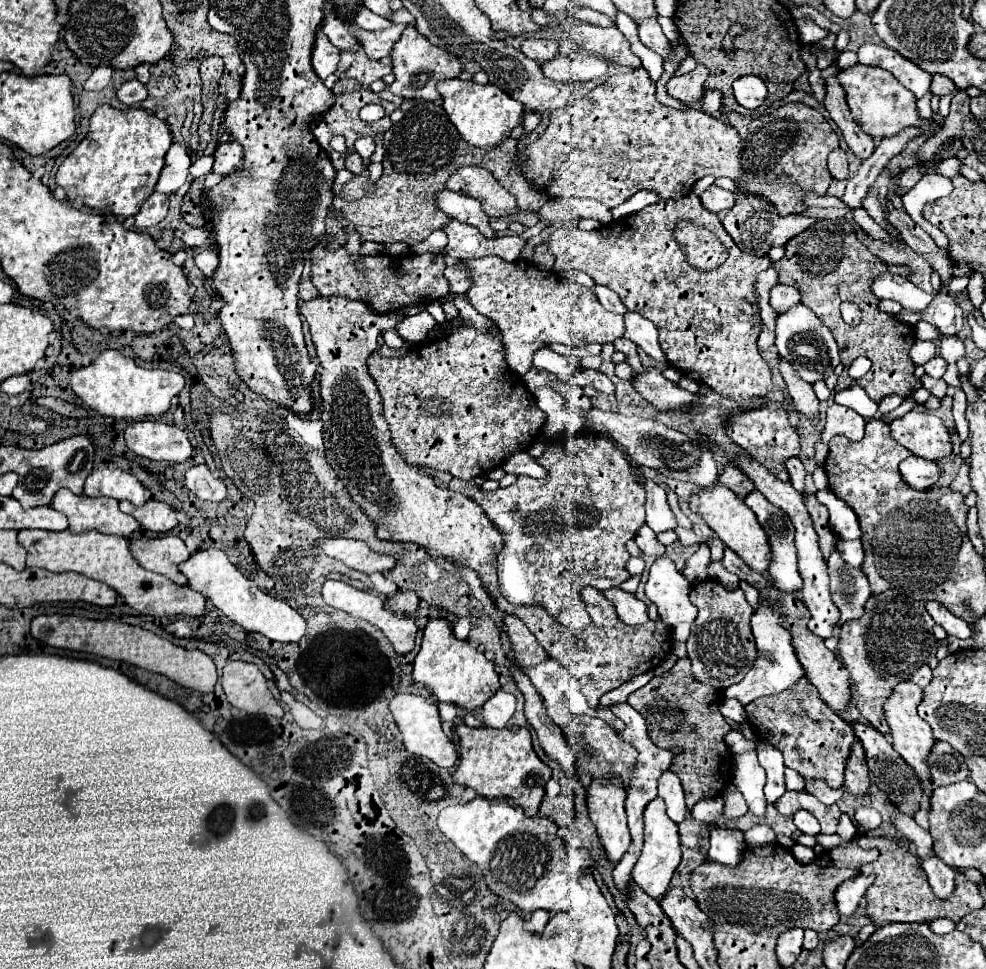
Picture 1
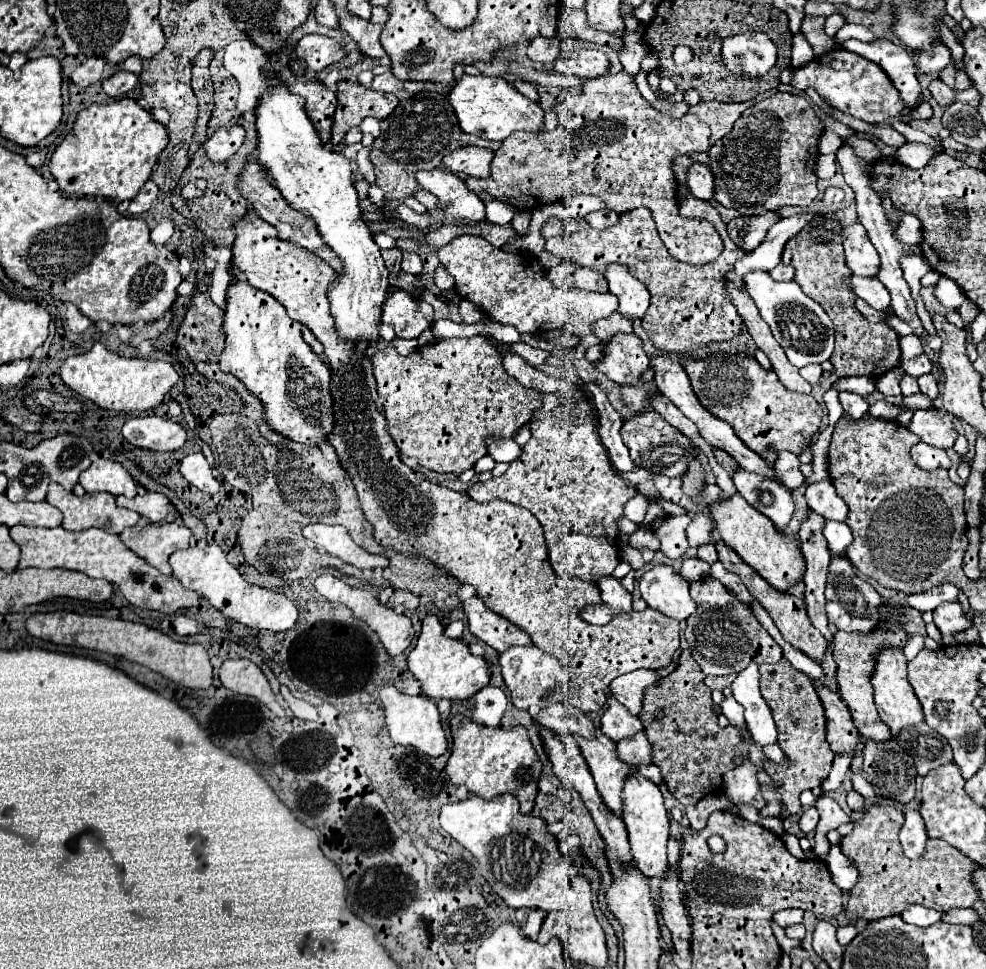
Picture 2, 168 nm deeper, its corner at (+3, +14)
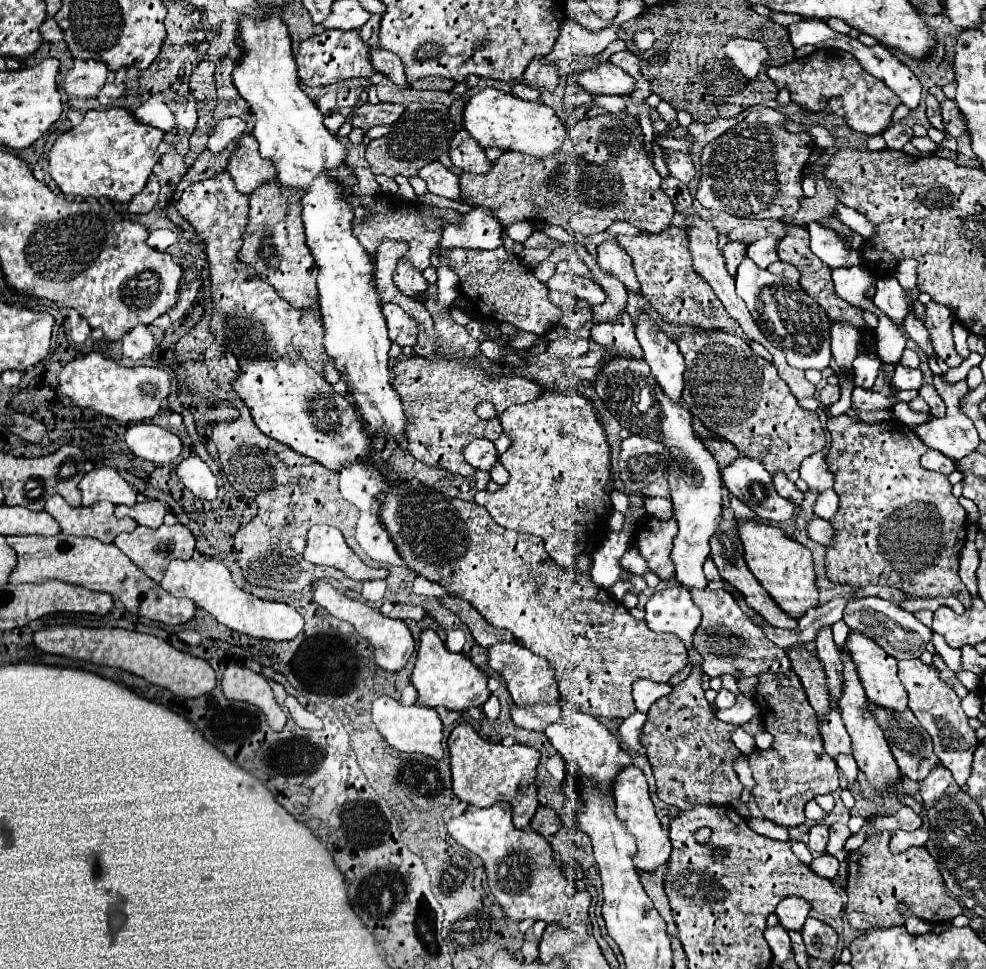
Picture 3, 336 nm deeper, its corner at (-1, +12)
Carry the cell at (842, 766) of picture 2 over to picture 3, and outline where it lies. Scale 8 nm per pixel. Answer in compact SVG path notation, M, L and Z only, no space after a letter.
M832 710L826 714L826 718L818 723L818 729L824 742L824 749L832 758L839 754L852 756L852 738L848 736L840 710Z

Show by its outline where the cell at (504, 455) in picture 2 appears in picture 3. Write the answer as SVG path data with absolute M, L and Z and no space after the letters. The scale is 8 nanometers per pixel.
M476 438L464 448L464 458L468 464L474 468L490 472L498 464L498 450L492 440L486 438Z

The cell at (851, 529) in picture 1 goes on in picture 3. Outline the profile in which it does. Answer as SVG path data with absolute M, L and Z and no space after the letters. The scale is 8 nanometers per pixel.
M832 488L824 490L814 504L814 514L824 520L830 520L830 516L834 516L838 512L838 504L840 504L840 500L838 500L836 492L832 492Z

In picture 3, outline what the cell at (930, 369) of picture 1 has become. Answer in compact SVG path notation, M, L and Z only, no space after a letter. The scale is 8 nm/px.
M896 364L896 372L892 378L892 392L906 390L906 388L920 388L924 384L924 374L920 368L908 368L902 364Z

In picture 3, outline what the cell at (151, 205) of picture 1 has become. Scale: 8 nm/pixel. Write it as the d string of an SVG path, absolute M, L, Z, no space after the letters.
M148 182L144 186L144 190L132 198L132 202L128 204L128 212L132 212L132 214L148 214L156 206L158 194L160 194L160 184L158 182Z

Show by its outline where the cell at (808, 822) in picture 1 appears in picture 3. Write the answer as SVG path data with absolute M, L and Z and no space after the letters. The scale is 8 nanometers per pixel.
M814 824L808 830L808 848L814 852L824 852L828 842L828 828L824 824Z

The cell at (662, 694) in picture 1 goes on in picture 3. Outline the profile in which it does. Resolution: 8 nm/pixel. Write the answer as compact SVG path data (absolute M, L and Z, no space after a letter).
M694 666L684 682L676 684L668 696L650 706L644 724L644 744L648 744L646 756L656 776L658 796L678 810L698 804L730 804L740 798L744 788L734 772L734 762L744 756L730 738L736 726L716 718L716 710L704 696L702 674L702 666Z

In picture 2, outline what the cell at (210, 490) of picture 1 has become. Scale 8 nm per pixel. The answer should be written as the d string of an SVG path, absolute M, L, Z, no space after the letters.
M202 452L188 454L180 462L180 472L192 486L200 488L202 492L206 492L206 494L216 494L218 492L218 480L214 478L212 468L208 466Z

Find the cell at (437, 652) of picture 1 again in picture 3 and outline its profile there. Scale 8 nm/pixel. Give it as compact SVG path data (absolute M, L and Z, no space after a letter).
M424 630L420 636L418 658L410 680L418 690L418 702L430 708L444 706L448 710L466 710L470 706L482 706L490 696L486 674L476 668L462 652L450 652L434 630Z

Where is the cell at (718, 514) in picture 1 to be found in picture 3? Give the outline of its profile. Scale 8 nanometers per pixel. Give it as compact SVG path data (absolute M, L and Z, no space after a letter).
M740 520L738 534L744 546L744 558L756 580L770 592L774 602L794 618L804 616L808 608L818 606L818 586L814 578L812 552L790 538L782 528L762 520Z

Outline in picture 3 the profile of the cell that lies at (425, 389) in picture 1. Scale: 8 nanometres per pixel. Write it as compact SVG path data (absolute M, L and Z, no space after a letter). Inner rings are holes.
M412 356L398 360L392 368L394 372L394 390L398 392L404 414L408 420L406 438L410 454L426 466L442 468L450 474L460 474L464 478L474 476L476 468L468 466L464 460L464 446L468 446L474 438L496 440L502 434L500 414L512 404L524 404L536 400L542 394L542 388L522 376L492 376L484 368L480 368L474 358L466 356L440 356L438 360L428 360L422 356ZM480 402L492 402L496 416L490 420L482 420L476 414L476 406Z

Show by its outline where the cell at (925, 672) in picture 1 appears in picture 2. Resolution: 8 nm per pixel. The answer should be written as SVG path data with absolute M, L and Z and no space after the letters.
M912 636L912 638L908 638L908 642L906 642L902 652L904 652L904 656L908 660L912 660L922 648L924 648L924 636Z

